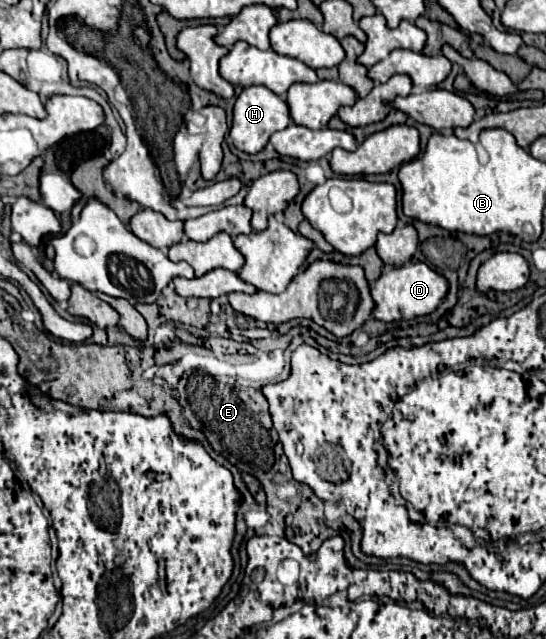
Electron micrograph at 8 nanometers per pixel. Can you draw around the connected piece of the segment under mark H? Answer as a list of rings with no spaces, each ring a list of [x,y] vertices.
[[[252,85],[252,87],[246,87],[234,103],[234,119],[230,127],[230,137],[236,149],[244,153],[260,153],[266,147],[270,135],[280,129],[286,129],[288,125],[290,125],[290,111],[288,111],[286,101],[282,101],[276,93],[272,93],[264,85]]]

